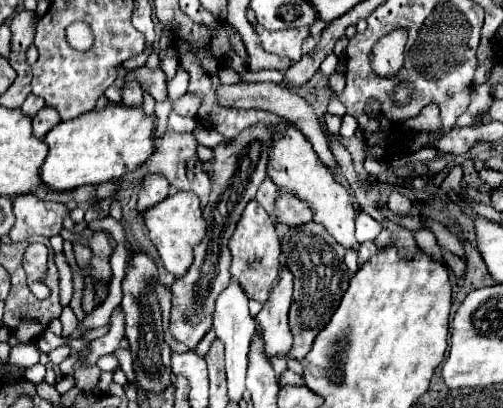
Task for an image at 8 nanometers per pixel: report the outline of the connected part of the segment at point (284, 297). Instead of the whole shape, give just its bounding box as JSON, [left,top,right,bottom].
[256,254,294,358]

